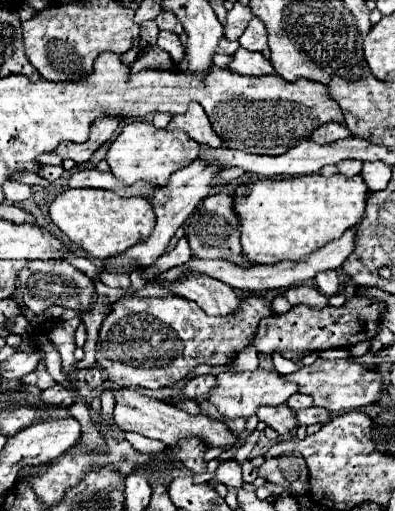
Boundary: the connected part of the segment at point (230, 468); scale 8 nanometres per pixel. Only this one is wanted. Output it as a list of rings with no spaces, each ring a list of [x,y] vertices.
[[[219,460],[219,466],[207,484],[211,488],[215,488],[217,484],[227,484],[229,488],[241,488],[243,484],[241,466],[235,460]]]

